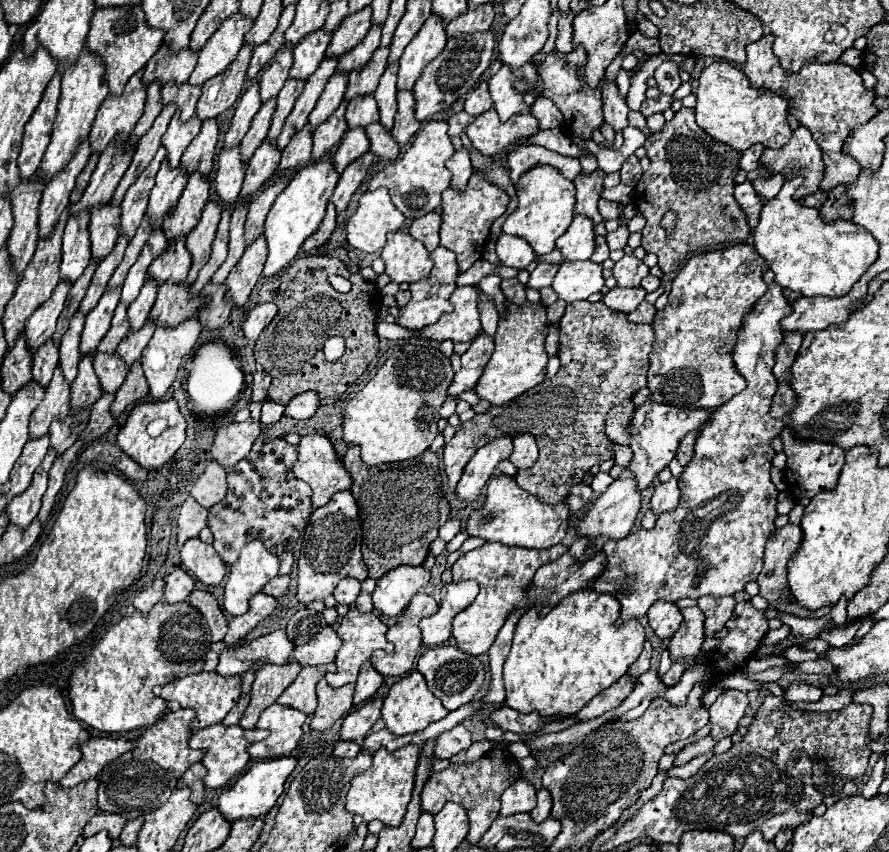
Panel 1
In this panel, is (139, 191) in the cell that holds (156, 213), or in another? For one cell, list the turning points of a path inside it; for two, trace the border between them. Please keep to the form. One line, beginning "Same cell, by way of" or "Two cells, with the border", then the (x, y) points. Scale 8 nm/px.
Two cells, with the border (146, 215), (156, 174), (166, 157)

